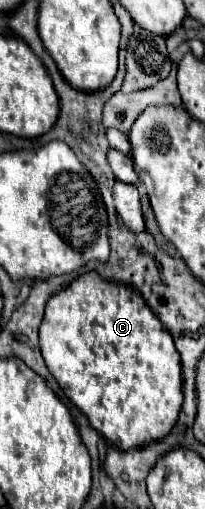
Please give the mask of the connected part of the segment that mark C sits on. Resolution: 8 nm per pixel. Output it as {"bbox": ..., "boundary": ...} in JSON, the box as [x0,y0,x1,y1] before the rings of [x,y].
{"bbox":[39,272,183,448],"boundary":[[[85,272],[49,298],[39,328],[39,342],[45,364],[63,392],[87,416],[89,426],[115,448],[143,448],[171,432],[183,404],[181,358],[169,330],[157,320],[139,292],[125,284],[105,282],[97,272]]]}

